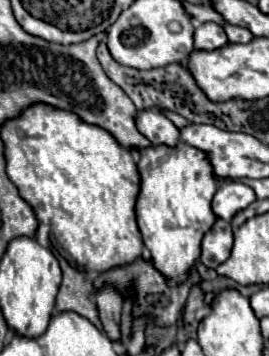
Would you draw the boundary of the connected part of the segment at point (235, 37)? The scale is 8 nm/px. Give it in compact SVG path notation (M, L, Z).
M223 25L229 43L249 43L253 39L253 35L249 33L249 29L243 27L235 27L235 25Z

